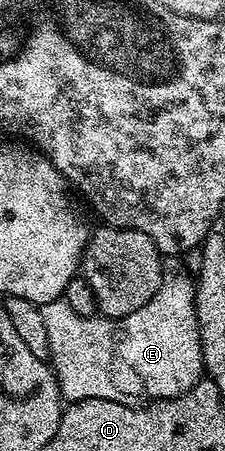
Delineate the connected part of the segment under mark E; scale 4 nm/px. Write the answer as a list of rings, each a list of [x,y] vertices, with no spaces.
[[[163,256],[163,277],[161,278],[161,286],[157,290],[157,294],[153,294],[153,298],[149,298],[149,302],[145,302],[145,306],[141,306],[141,310],[137,310],[125,318],[109,320],[107,317],[98,314],[94,316],[73,314],[73,306],[69,306],[66,300],[62,298],[42,305],[43,317],[45,318],[45,330],[49,333],[49,350],[51,351],[49,364],[54,371],[55,381],[59,384],[60,397],[67,402],[84,400],[85,398],[105,398],[109,402],[117,402],[118,404],[142,406],[152,400],[171,400],[174,396],[180,396],[188,392],[205,372],[203,367],[201,334],[199,333],[197,310],[195,309],[195,286],[196,281],[193,279],[192,273],[188,271],[187,265],[180,257]]]

